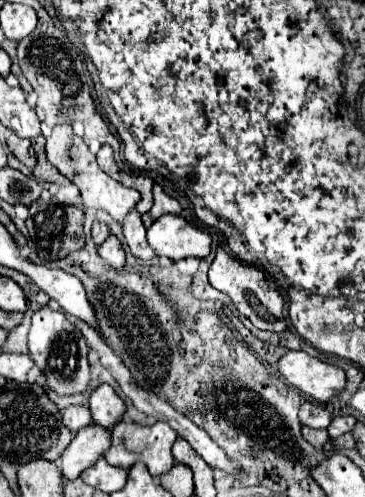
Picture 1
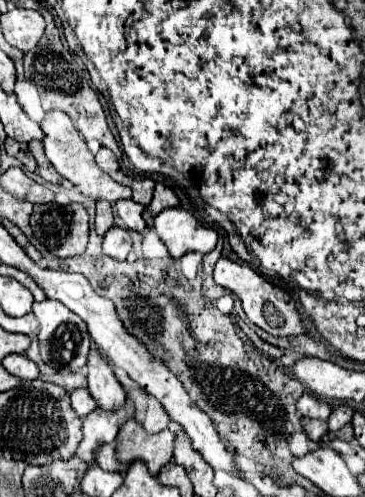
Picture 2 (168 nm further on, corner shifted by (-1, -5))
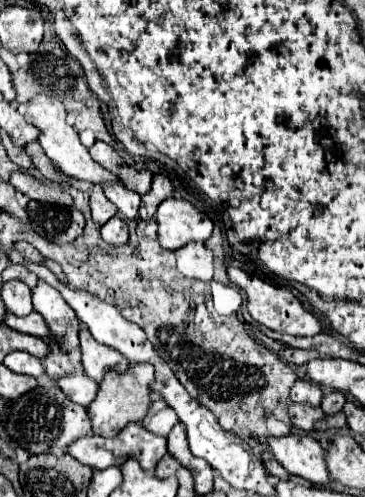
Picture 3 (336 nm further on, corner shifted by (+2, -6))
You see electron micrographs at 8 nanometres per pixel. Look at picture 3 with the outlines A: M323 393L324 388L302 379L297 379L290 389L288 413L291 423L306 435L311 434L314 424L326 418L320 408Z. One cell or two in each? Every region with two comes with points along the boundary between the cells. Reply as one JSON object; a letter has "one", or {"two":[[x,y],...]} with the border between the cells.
{"A":{"two":[[290,402],[305,403],[319,407]]}}

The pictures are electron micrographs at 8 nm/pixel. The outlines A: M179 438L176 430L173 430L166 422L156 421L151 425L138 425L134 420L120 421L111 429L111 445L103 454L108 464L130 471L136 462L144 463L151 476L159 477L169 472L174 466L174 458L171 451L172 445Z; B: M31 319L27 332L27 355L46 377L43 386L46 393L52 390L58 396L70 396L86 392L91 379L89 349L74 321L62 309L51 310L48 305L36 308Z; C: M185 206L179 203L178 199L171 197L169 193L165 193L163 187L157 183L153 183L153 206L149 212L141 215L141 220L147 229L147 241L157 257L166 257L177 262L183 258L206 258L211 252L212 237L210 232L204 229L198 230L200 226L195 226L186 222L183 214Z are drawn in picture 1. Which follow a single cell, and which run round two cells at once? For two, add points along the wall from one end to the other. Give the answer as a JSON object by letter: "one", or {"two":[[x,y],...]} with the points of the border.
{"A":"one","B":"one","C":{"two":[[182,214],[162,215],[146,228]]}}

